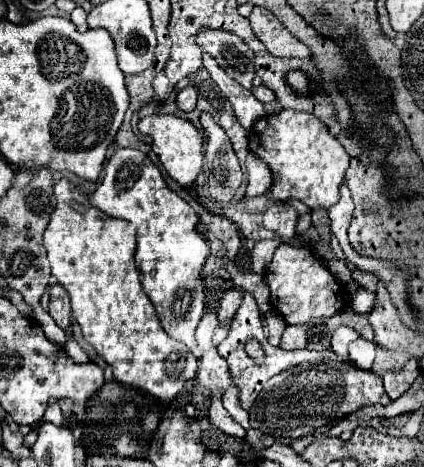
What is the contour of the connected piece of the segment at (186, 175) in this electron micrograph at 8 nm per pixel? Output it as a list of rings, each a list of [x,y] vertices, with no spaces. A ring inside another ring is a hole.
[[[148,115],[144,119],[138,121],[138,129],[144,135],[152,137],[152,151],[158,155],[162,167],[166,169],[166,173],[182,187],[188,187],[194,183],[196,175],[202,169],[202,161],[204,161],[204,137],[202,133],[186,119],[176,117],[176,115]]]

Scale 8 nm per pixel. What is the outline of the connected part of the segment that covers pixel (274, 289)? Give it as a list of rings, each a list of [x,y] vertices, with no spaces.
[[[280,243],[272,263],[266,269],[266,281],[270,287],[270,305],[284,317],[288,325],[308,323],[316,317],[330,317],[344,309],[346,303],[342,285],[306,247]]]

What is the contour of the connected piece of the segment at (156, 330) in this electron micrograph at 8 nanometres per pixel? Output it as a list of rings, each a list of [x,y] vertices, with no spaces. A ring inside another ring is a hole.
[[[60,179],[54,187],[54,197],[58,201],[50,223],[44,233],[44,247],[48,251],[48,261],[52,267],[52,281],[62,285],[70,295],[72,317],[82,329],[84,339],[96,349],[96,353],[114,369],[114,379],[122,385],[136,387],[160,401],[172,401],[180,395],[184,385],[196,377],[198,361],[182,345],[168,337],[156,317],[154,305],[144,295],[140,283],[140,271],[134,263],[136,251],[136,229],[132,223],[114,219],[90,205],[88,193],[74,187],[68,179]]]

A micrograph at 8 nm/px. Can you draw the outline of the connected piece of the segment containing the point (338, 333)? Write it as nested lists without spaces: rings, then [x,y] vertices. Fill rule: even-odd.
[[[338,327],[332,335],[332,351],[340,357],[346,357],[348,355],[348,343],[358,339],[358,333],[350,327]]]

